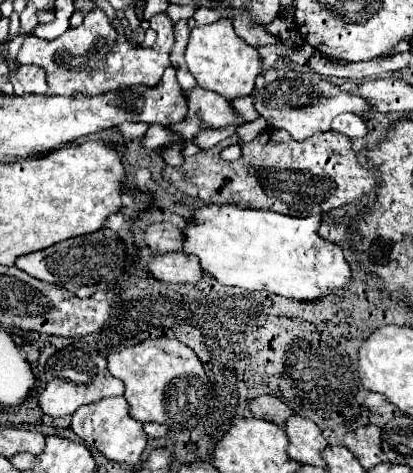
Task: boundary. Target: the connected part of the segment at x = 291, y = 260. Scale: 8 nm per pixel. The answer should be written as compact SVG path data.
M202 205L192 211L188 227L182 229L186 255L196 255L204 273L212 275L220 285L242 287L248 291L266 289L280 297L290 297L298 301L314 301L318 297L330 295L350 281L350 267L342 255L342 249L318 235L320 217L290 217L274 211L244 209L238 205Z

